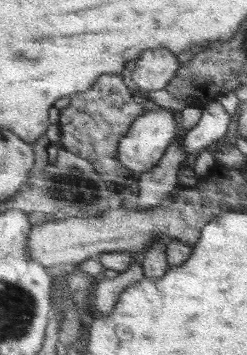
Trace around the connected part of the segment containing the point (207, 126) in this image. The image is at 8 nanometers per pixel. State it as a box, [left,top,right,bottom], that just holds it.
[183,99,231,155]

